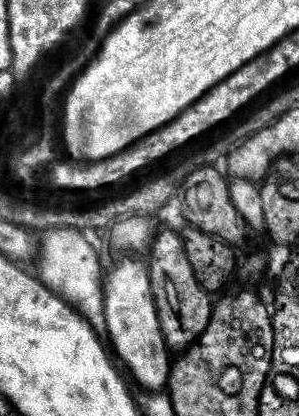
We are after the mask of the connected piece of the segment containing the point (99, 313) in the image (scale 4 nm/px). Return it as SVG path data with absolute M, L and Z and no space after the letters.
M50 229L41 234L39 280L63 300L79 311L90 327L96 331L106 328L103 298L104 277L100 275L100 261L91 243L79 230Z

